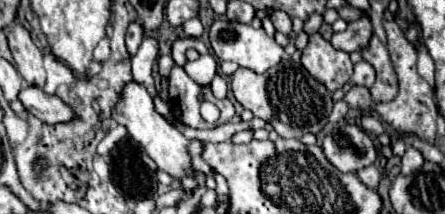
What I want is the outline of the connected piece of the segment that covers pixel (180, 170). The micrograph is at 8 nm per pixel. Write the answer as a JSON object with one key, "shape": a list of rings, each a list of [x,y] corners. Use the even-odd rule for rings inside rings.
{"shape":[[[127,81],[123,91],[121,91],[121,99],[113,105],[113,111],[111,111],[111,117],[115,123],[123,125],[129,133],[129,137],[139,143],[147,155],[157,163],[159,169],[167,171],[169,175],[177,177],[183,185],[183,189],[187,191],[193,191],[197,185],[195,185],[195,177],[191,175],[189,171],[189,163],[191,163],[191,157],[189,157],[189,141],[163,117],[155,111],[155,105],[153,105],[153,99],[151,95],[147,93],[147,87],[137,83],[137,81]]]}

